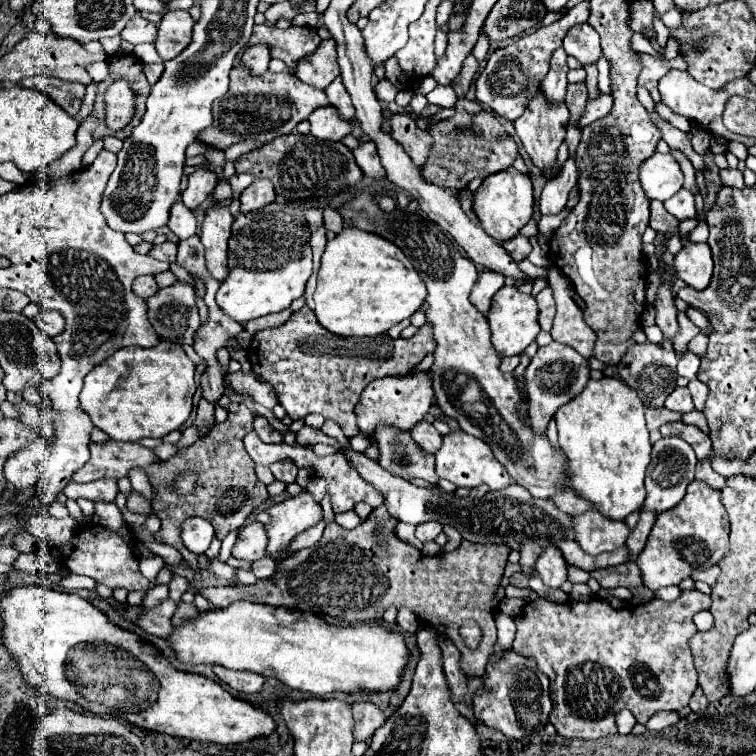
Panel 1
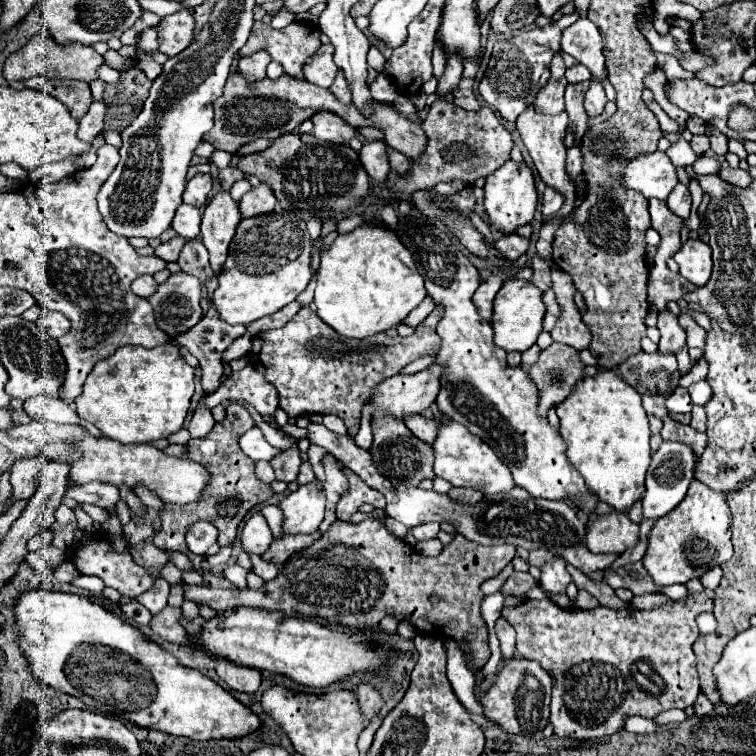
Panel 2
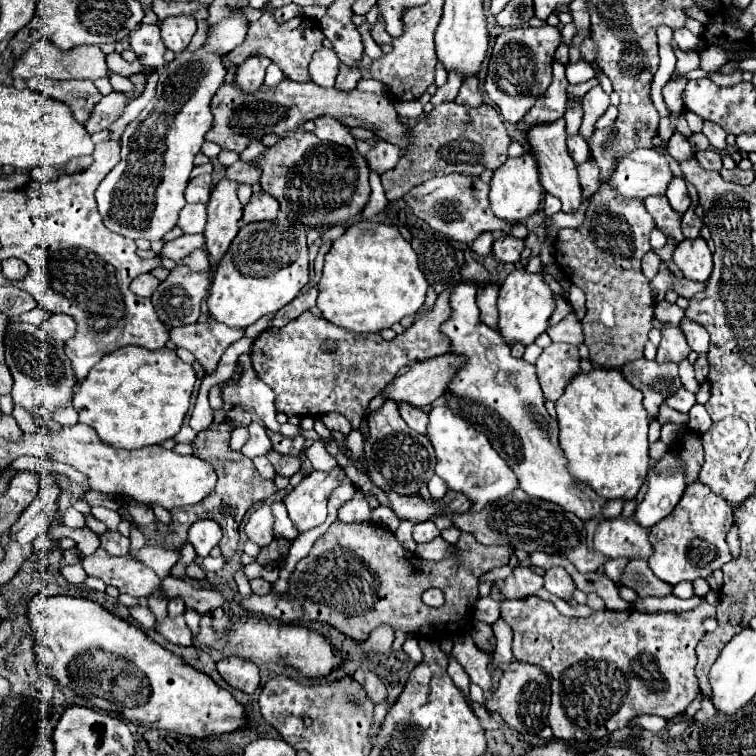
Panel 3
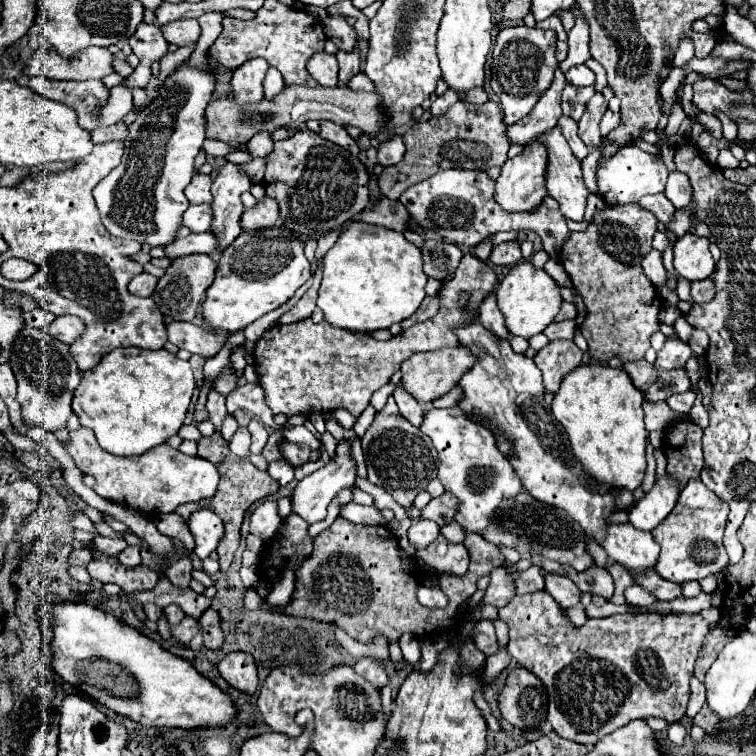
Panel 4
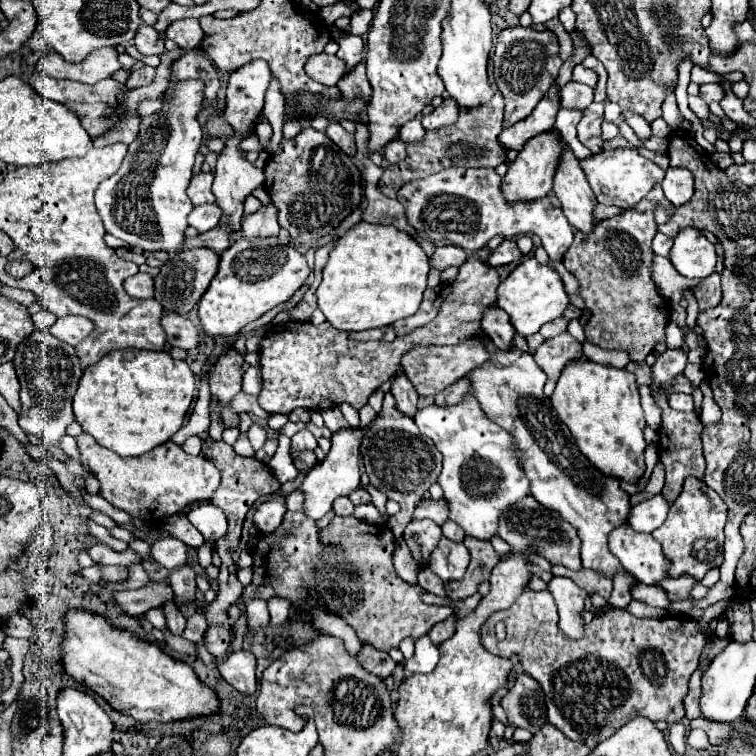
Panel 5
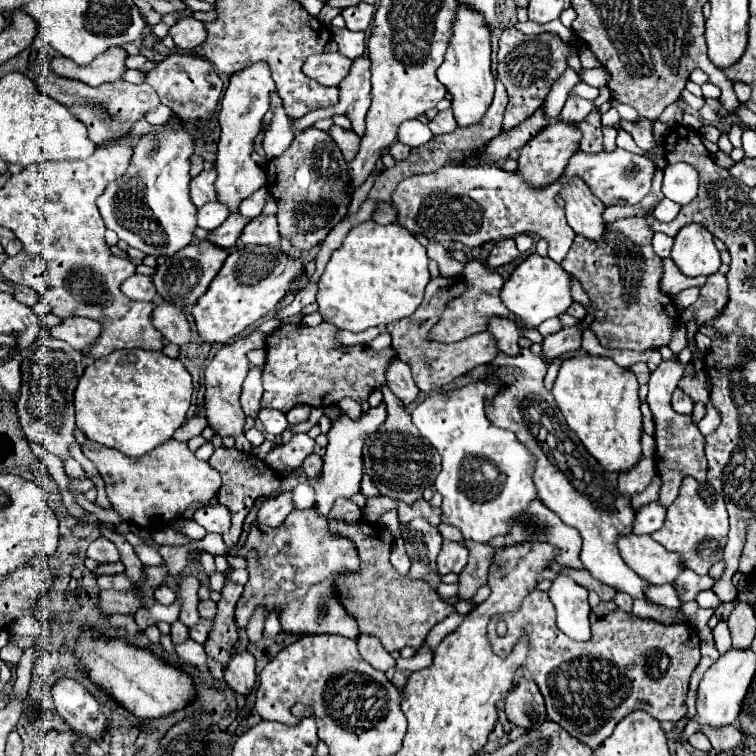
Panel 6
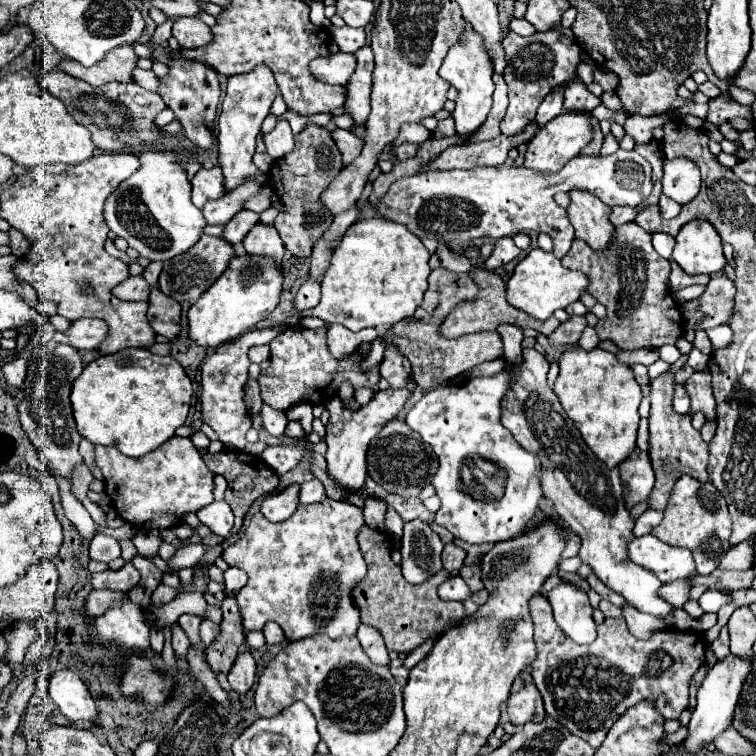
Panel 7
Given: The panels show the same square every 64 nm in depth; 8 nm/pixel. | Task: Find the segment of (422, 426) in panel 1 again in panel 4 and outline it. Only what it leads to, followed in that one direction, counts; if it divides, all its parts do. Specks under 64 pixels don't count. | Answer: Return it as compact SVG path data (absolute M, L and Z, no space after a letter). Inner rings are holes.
M396 384L396 390L394 390L392 396L394 396L394 400L396 400L398 408L400 408L400 414L402 414L408 422L412 422L414 426L420 426L424 412L422 412L418 400L416 400L414 396L408 396L408 392L406 392L406 388L404 388L402 384Z

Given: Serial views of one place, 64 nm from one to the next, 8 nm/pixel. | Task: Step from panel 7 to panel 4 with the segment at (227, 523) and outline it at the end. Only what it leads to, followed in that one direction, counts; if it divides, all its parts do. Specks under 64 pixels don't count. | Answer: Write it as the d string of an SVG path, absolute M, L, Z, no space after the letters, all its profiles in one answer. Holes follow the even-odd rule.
M200 508L188 518L188 526L196 538L194 552L204 562L224 536L224 522L220 522L220 516L216 516L216 512Z

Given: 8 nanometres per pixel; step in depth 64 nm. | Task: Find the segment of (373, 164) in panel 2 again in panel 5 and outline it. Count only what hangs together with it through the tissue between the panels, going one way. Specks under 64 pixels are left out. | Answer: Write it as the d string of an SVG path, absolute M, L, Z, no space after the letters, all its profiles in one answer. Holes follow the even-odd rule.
M398 138L392 140L392 142L384 148L384 158L390 160L392 164L404 160L404 156L406 156L406 144L404 144L402 140L398 140Z

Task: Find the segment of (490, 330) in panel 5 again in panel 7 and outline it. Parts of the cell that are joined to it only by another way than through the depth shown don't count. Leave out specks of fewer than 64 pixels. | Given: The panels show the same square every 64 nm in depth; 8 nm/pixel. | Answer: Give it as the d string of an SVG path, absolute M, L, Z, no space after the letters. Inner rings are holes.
M510 324L498 326L496 330L500 332L502 342L504 342L504 360L522 364L522 338L524 338L522 330L518 326L510 326Z

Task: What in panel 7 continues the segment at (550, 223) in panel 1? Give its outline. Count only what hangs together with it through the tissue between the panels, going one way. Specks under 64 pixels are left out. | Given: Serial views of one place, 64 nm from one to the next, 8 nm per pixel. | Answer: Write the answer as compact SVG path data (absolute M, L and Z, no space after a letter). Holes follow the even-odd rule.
M572 190L570 198L568 218L576 230L576 238L584 240L592 250L606 250L614 236L614 224L610 222L612 208L586 190Z

